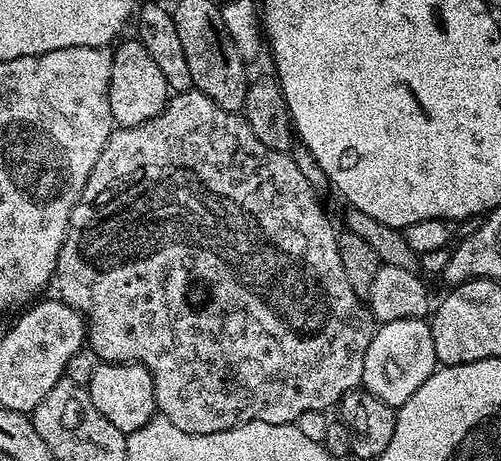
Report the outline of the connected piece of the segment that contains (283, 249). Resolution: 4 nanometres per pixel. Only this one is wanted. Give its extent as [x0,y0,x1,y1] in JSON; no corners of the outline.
[53,88,377,434]

